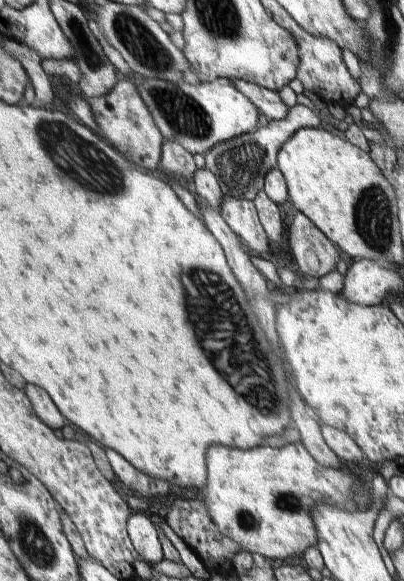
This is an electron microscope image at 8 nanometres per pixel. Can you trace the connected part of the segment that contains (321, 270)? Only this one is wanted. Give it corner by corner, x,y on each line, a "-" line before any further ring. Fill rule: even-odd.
298,211
288,231
290,253
303,274
318,279
336,270
338,247
305,214

